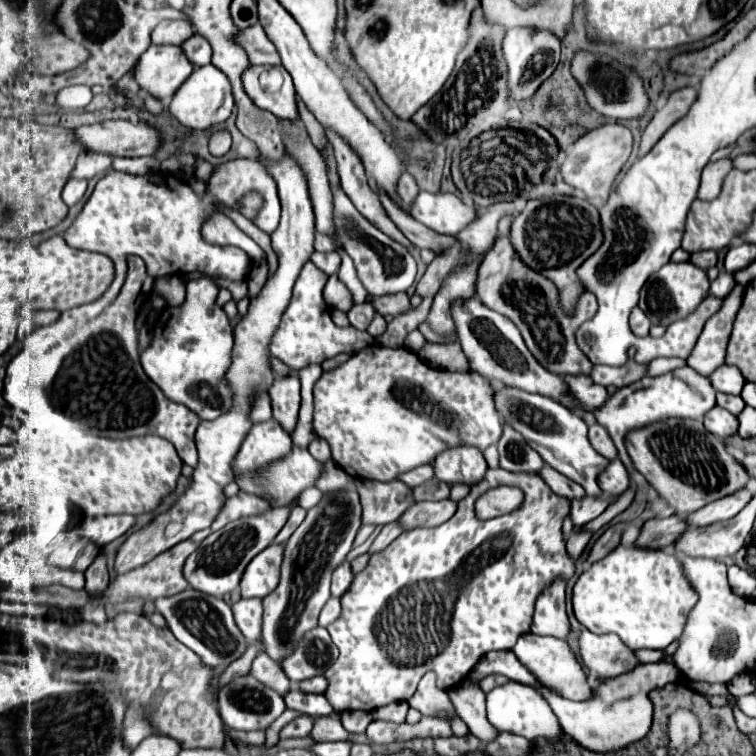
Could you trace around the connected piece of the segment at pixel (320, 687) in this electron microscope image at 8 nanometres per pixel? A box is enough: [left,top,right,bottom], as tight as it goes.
[298,676,326,694]

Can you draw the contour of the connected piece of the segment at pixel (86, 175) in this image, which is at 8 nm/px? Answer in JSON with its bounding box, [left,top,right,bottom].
[72,150,112,180]

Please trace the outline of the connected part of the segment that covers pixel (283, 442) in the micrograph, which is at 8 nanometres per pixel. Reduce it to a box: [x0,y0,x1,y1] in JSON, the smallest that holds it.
[232,420,292,478]

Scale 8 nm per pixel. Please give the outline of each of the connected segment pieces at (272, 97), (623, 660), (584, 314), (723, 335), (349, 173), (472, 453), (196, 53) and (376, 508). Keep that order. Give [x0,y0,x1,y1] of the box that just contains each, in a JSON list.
[[242,64,298,120],[580,628,638,680],[476,238,598,376],[688,286,744,376],[326,130,414,248],[434,446,486,484],[182,34,212,68],[356,480,410,526]]

